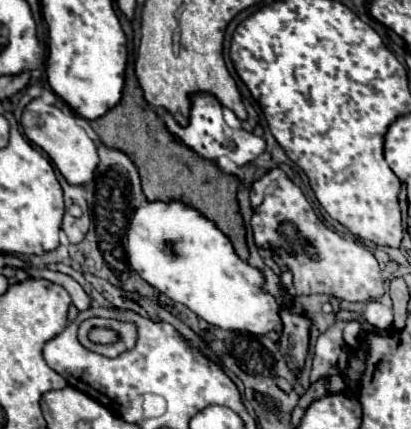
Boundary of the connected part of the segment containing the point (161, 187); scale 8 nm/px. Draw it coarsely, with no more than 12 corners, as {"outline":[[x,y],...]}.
{"outline":[[131,67],[89,125],[133,159],[149,201],[199,209],[249,259],[239,179],[181,145]]}

